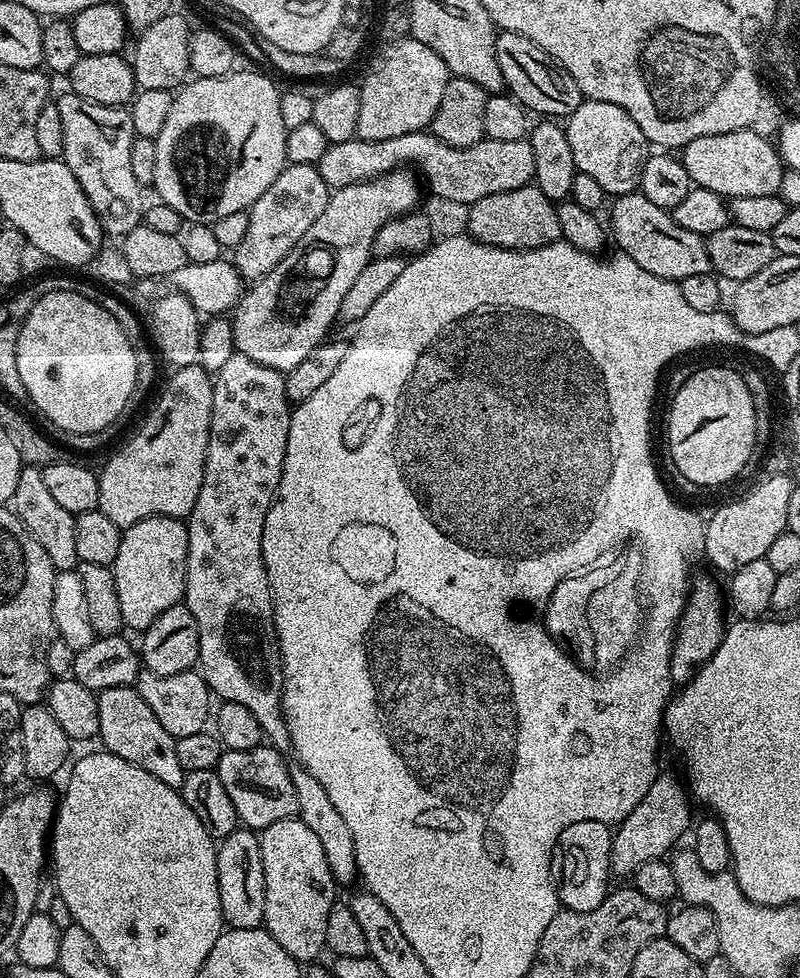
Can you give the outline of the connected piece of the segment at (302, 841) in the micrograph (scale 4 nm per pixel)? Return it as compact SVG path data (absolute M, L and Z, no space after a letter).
M298 818L274 822L274 826L266 826L259 833L262 850L262 870L266 886L266 910L263 927L297 962L312 960L326 948L326 918L330 918L330 910L337 903L338 885L330 874L330 866L326 866L326 854L322 854L322 845L317 836L310 831L310 826Z

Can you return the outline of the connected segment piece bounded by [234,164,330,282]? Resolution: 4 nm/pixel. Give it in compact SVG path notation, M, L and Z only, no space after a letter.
M288 164L266 186L262 198L258 198L247 209L250 226L246 229L246 238L238 242L234 249L234 263L245 281L261 280L267 272L274 270L282 258L302 242L302 234L318 222L322 210L326 210L330 189L322 178L319 167L314 164Z

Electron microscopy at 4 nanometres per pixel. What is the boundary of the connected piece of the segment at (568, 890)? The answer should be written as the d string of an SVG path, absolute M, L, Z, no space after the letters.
M578 821L568 824L562 830L558 842L552 851L552 882L556 885L556 899L567 911L589 912L606 899L610 891L608 876L613 875L612 870L612 833L609 825L598 821Z

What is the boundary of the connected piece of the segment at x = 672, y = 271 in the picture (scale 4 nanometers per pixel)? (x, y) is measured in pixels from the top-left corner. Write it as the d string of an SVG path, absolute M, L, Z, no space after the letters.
M639 191L631 192L625 196L617 196L612 204L612 228L610 224L610 236L616 239L615 247L619 251L629 255L634 262L638 262L643 270L656 274L658 278L664 278L679 282L682 278L690 278L694 274L706 274L712 272L710 254L706 250L705 237L694 234L694 230L686 230L674 222L671 211L666 208L654 206L650 198L640 195Z

